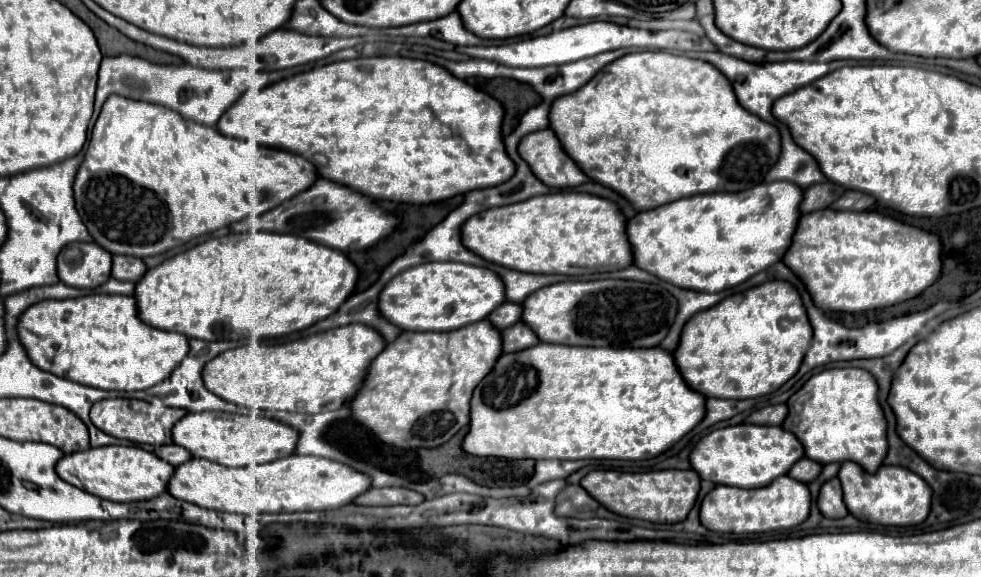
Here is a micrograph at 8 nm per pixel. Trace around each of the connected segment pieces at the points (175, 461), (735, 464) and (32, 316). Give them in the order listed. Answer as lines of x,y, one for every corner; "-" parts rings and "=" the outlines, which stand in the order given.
177,444
157,446
157,448
155,448
155,454
157,454
159,458
163,458
165,462
173,464
173,466
179,466
179,464
183,464
183,462
187,462
187,460
193,458
191,454
187,454
187,452
183,450
183,446
177,446
=
739,424
719,428
699,440
691,452
691,464
703,480
727,486
759,488
767,486
771,480
787,474
791,466
805,456
801,440
783,430
781,426
757,426
757,424
=
89,294
71,300
43,300
25,310
25,314
19,318
17,330
29,358
41,370
101,390
147,390
171,376
171,372
179,366
179,360
183,360
183,356
187,356
191,350
189,340
183,334
155,330
153,326
145,324
139,318
137,300
133,296

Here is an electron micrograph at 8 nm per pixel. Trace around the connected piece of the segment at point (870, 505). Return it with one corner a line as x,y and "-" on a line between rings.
843,462
839,480
849,512
863,522
881,526
915,526
925,522
931,512
931,488
927,488
923,478
915,476
909,468
881,466
875,474
869,474
855,462

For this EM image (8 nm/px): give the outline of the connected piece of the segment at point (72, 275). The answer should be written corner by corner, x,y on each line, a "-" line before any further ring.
73,242
57,260
59,280
73,288
93,290
111,278
113,256
95,242

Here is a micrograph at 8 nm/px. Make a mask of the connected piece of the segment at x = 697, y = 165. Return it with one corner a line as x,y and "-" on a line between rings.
635,52
615,60
581,90
559,96
549,120
579,168
593,182
625,196
639,212
693,194
739,192
761,184
781,154
779,130
737,104
723,72
709,62
669,52

